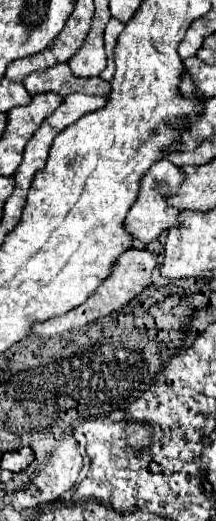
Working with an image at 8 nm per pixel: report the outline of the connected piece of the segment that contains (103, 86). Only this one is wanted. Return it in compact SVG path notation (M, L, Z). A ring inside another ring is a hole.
M56 64L48 70L38 70L24 80L24 86L32 96L42 92L56 92L62 96L72 92L94 94L94 96L110 94L110 82L102 78L78 78L72 74L68 64Z

